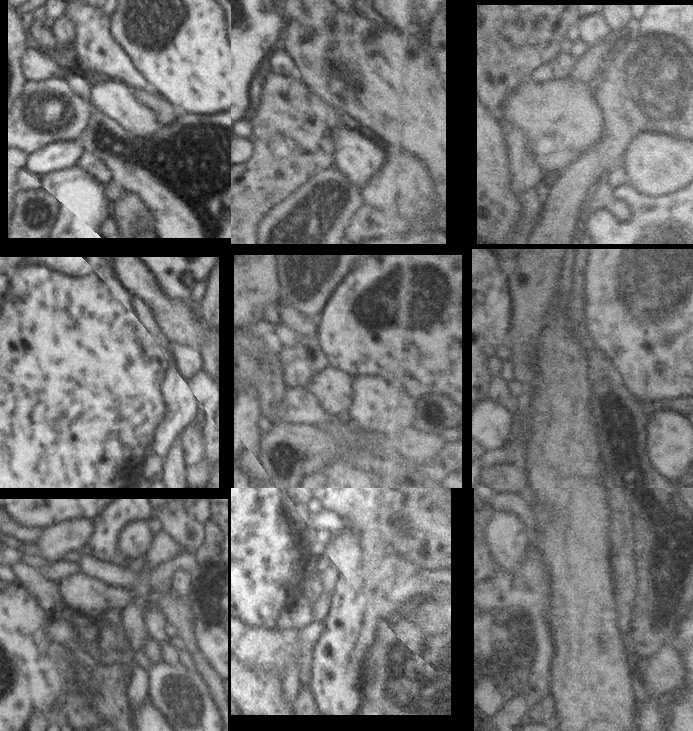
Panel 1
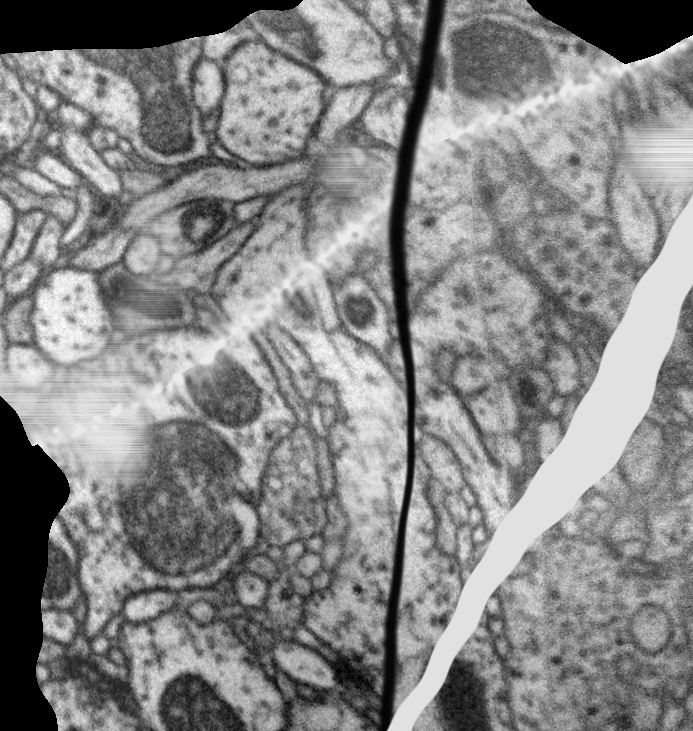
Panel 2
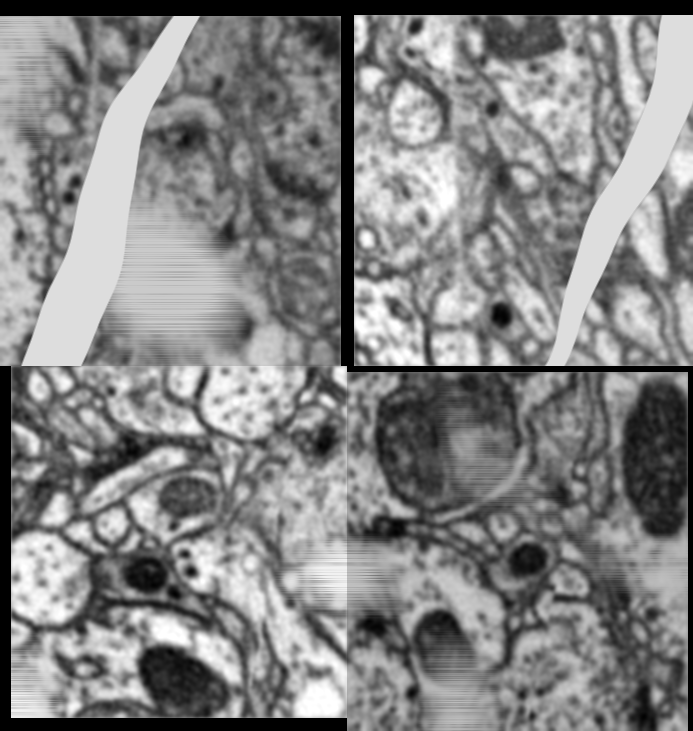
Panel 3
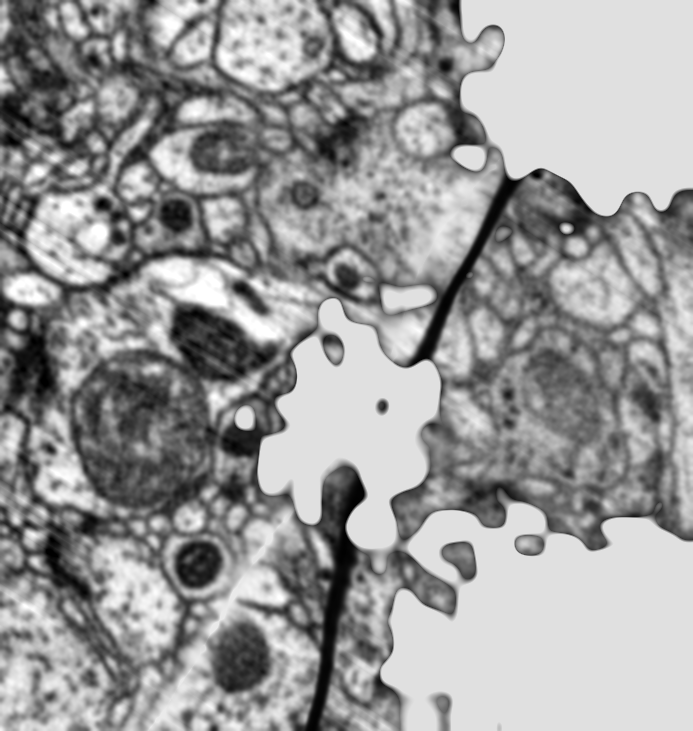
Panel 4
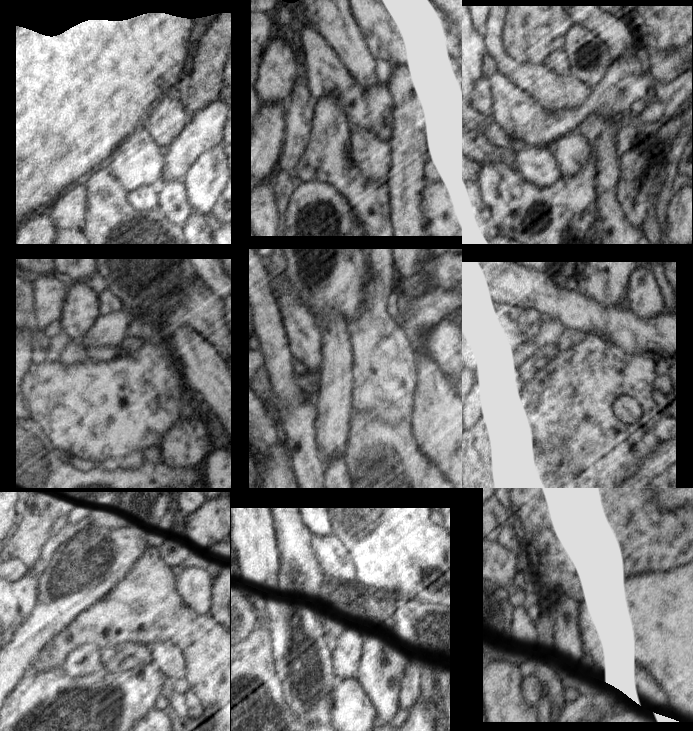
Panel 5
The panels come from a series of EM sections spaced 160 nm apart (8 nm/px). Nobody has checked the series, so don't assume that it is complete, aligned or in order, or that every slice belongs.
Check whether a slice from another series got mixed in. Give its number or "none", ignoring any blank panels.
5

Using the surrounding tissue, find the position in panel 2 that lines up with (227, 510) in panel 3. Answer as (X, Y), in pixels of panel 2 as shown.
(253, 232)

